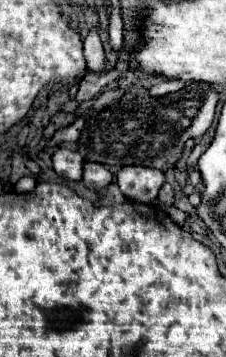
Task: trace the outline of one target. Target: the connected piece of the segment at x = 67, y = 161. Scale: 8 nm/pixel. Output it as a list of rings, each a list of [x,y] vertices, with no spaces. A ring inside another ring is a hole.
[[[60,148],[52,156],[54,170],[58,176],[68,178],[68,180],[82,180],[82,170],[84,170],[84,158],[70,150],[70,148]]]

